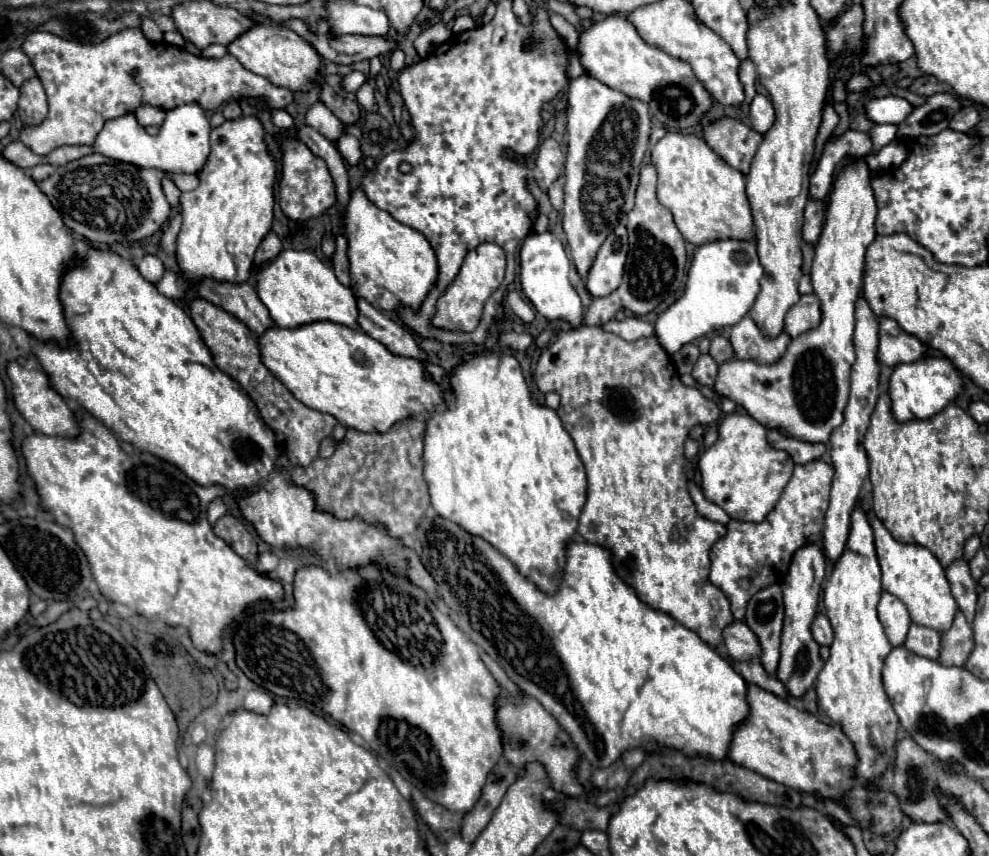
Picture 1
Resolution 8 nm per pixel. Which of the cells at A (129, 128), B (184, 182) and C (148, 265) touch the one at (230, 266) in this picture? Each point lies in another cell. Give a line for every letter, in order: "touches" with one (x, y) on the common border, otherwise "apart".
A: touches (209, 151)
B: touches (195, 187)
C: touches (160, 278)

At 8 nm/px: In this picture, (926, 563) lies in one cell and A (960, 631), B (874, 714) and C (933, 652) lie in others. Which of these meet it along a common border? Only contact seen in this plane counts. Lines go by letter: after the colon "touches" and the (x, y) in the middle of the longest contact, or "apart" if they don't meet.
A: touches (952, 623)
B: touches (875, 552)
C: touches (927, 626)

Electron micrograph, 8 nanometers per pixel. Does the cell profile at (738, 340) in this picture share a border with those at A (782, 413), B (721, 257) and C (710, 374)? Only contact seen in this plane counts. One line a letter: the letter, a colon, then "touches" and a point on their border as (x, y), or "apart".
A: touches (763, 363)
B: touches (737, 322)
C: apart

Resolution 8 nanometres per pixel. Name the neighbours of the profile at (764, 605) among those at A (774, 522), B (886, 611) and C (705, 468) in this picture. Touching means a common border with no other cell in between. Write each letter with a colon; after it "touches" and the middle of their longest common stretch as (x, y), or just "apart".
A: touches (754, 594)
B: apart
C: apart

